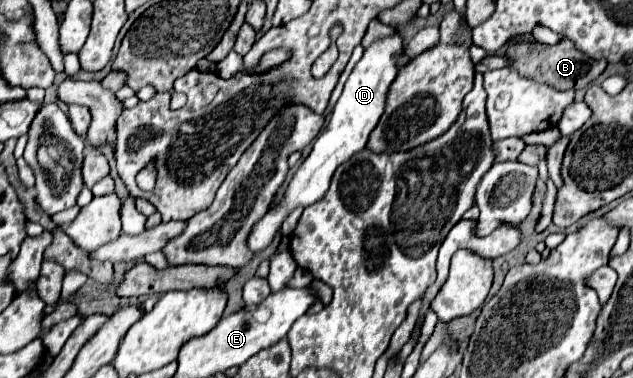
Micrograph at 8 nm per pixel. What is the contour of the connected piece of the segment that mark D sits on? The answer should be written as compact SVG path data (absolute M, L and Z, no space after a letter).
M396 32L392 36L372 42L364 50L364 56L360 58L360 62L354 66L352 74L348 76L344 90L324 126L324 130L318 134L310 156L300 164L298 172L294 174L284 200L278 206L272 206L268 210L268 214L252 228L252 234L248 238L248 248L256 248L256 250L266 248L272 242L272 238L274 238L276 230L280 228L280 224L284 222L284 218L296 206L310 206L310 204L318 202L326 194L326 190L330 186L330 178L336 172L336 168L340 164L344 164L350 156L354 156L354 152L358 152L366 146L370 132L376 128L380 116L384 114L388 88L394 82L394 76L398 76L396 58L398 58L398 54L402 54L402 48L404 48L404 38Z

